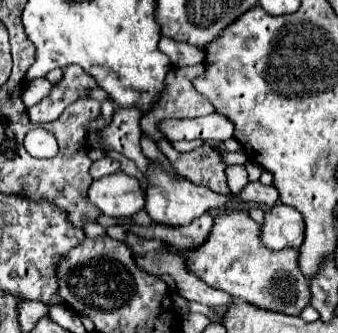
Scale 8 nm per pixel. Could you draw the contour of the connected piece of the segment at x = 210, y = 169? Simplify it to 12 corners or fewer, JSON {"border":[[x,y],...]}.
{"border":[[157,142],[177,174],[219,194],[229,192],[225,164],[203,144],[189,154]]}

